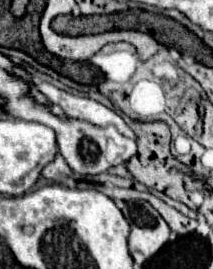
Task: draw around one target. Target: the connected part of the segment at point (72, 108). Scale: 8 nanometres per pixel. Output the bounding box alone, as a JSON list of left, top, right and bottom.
[35,82,135,138]

